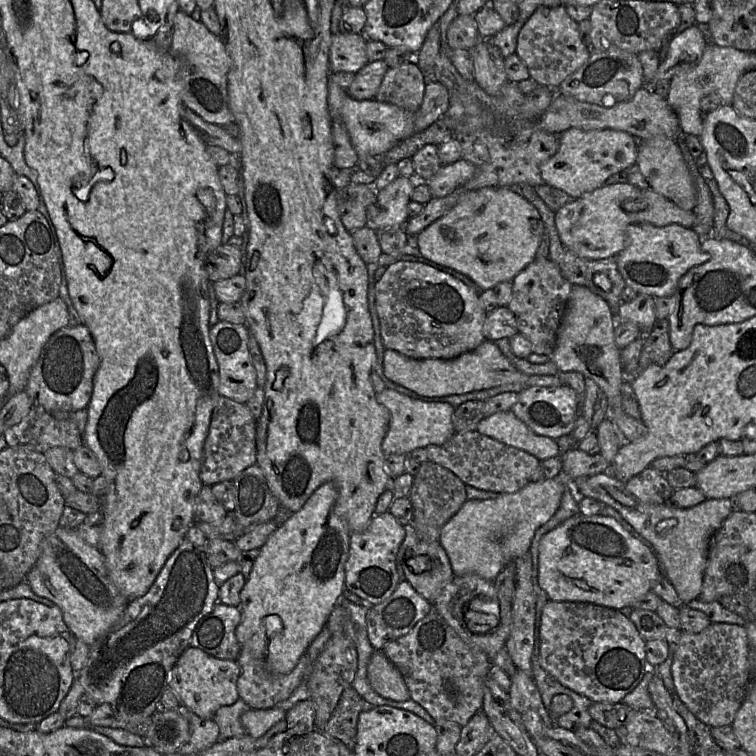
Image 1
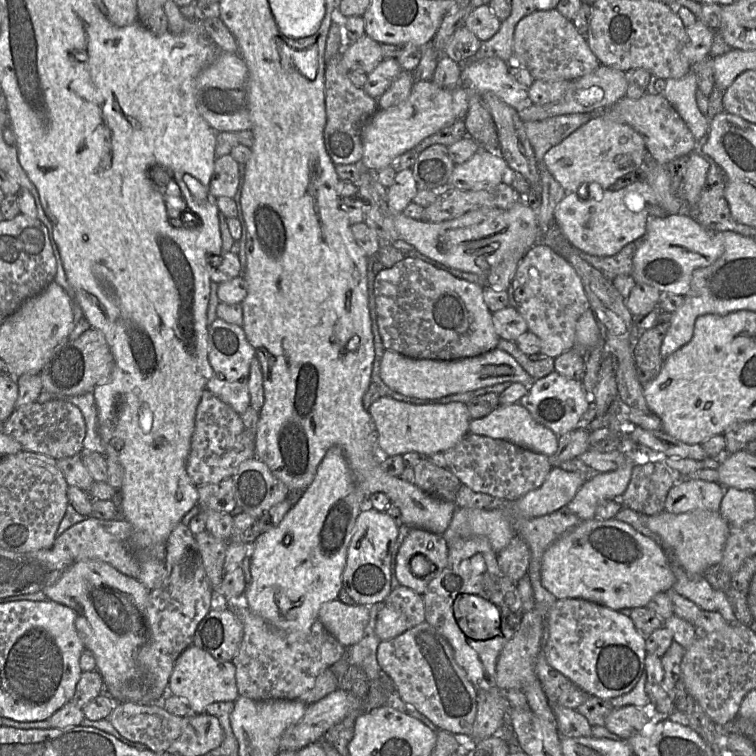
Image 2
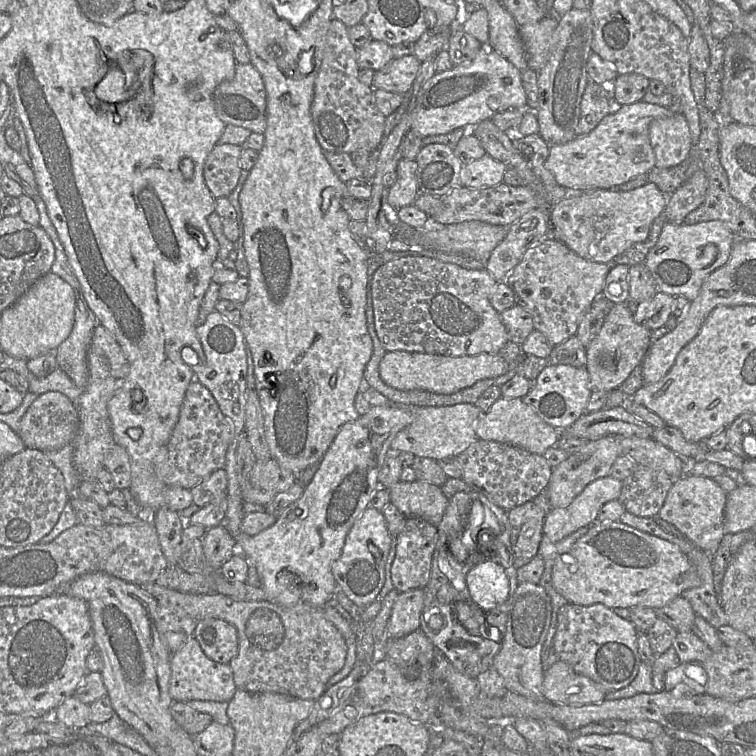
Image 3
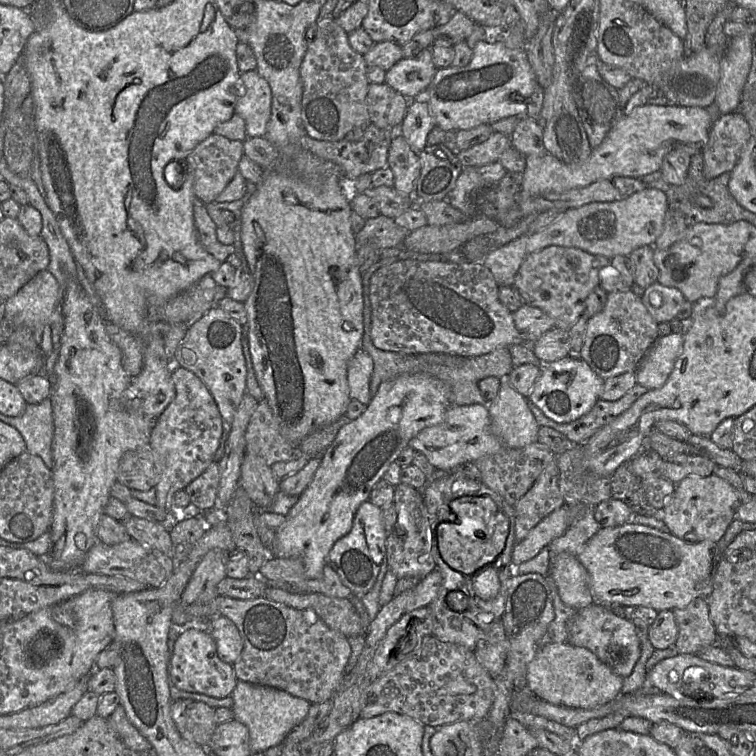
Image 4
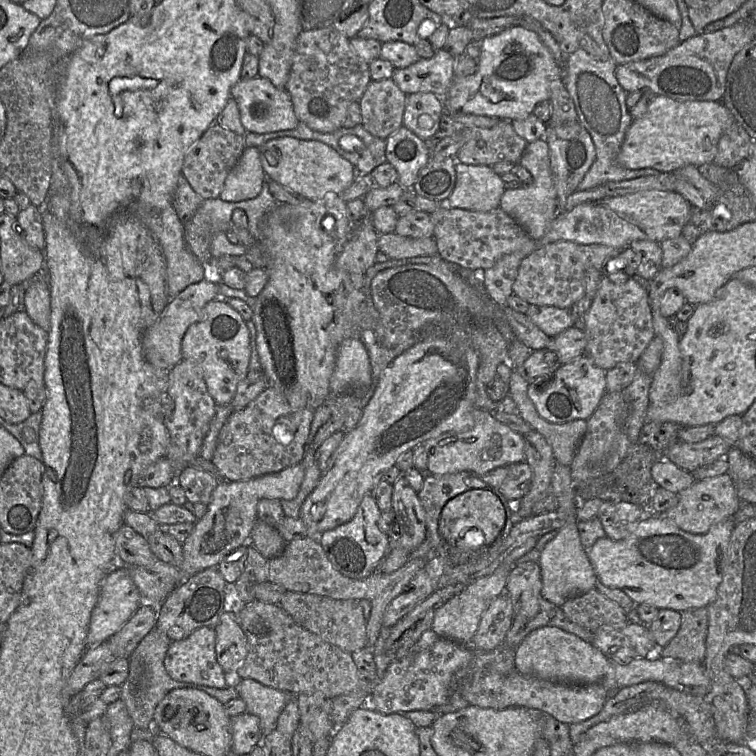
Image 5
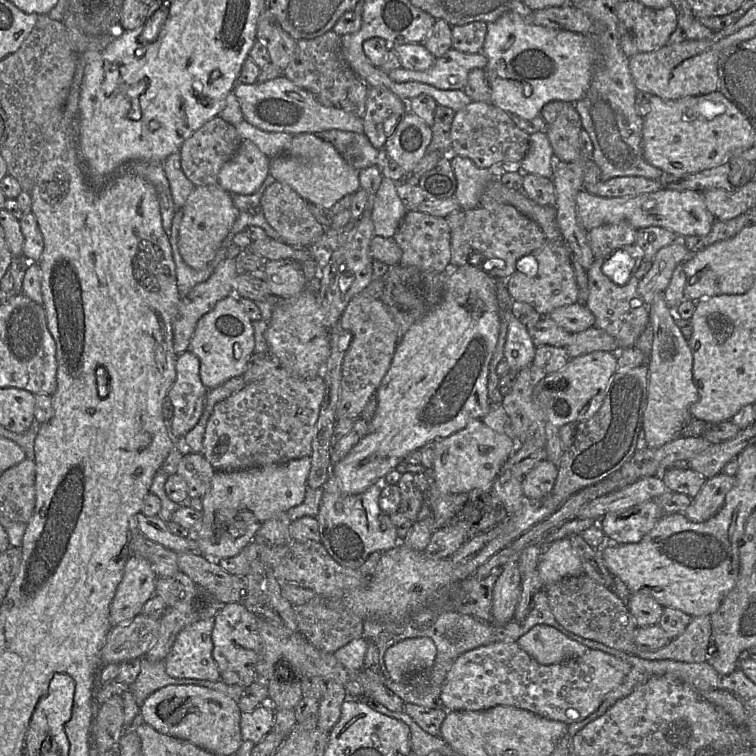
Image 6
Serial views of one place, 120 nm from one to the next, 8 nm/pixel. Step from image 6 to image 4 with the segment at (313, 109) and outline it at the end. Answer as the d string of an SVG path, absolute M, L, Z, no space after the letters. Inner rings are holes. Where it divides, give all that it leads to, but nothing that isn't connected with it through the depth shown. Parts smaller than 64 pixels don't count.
M255 69L241 73L238 85L235 113L244 119L247 136L265 136L272 112L270 84Z

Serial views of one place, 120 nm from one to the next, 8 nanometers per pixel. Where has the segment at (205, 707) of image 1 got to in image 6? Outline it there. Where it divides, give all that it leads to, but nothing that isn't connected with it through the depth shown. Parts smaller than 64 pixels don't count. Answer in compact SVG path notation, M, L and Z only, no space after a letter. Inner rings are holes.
M214 618L183 628L165 657L165 669L172 678L218 681L220 672L213 658Z

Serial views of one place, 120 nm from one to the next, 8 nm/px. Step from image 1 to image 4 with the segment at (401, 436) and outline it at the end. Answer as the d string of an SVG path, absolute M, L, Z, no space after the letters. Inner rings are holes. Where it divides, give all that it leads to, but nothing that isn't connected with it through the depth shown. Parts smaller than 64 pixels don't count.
M359 348L347 365L347 381L351 400L365 405L371 401L370 380L373 373L373 360L362 348ZM450 406L439 424L421 430L409 441L408 447L423 453L436 469L451 471L460 464L475 462L483 456L495 454L507 447L491 432L490 423L488 406Z

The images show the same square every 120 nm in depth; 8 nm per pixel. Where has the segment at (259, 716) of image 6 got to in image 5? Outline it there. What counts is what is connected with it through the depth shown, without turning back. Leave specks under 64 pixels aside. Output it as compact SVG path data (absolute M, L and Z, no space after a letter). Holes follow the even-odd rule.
M245 712L231 718L231 731L231 753L236 755L250 755L262 743L263 733L256 715Z

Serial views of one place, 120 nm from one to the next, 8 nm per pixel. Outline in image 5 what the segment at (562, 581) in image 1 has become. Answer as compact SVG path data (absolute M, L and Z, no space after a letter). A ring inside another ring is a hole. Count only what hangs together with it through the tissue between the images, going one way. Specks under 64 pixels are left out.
M648 514L622 540L607 536L587 550L598 580L626 593L636 604L683 611L708 607L721 581L720 561L729 545L736 523L733 516L713 525L705 534L681 530L665 515Z

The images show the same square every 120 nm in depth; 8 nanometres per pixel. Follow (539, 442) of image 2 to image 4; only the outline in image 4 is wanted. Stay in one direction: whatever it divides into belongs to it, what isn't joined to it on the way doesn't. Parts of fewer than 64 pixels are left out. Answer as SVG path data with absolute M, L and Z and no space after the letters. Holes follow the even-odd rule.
M508 375L500 380L499 394L488 405L490 430L505 446L523 449L538 442L540 425L530 410L527 397L510 385Z

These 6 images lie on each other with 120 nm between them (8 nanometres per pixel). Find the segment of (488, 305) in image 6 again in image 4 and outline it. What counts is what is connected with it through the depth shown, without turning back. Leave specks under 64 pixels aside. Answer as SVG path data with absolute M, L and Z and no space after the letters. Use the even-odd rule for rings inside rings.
M426 373L401 374L382 382L362 415L347 422L339 430L322 455L320 466L312 481L286 515L285 522L275 530L271 544L274 557L298 557L302 560L309 578L320 577L334 543L350 532L356 511L364 501L369 500L371 490L383 479L389 465L396 461L409 441L421 430L443 420L445 412L451 406L450 391L450 386L445 381Z

